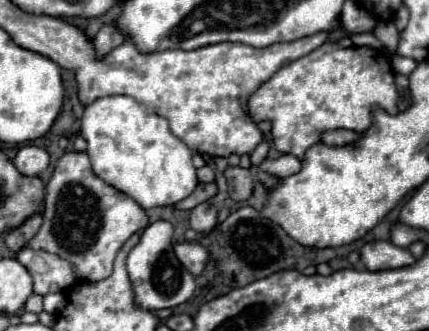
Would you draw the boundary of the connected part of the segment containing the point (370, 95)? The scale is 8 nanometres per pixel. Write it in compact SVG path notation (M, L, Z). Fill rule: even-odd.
M324 43L262 83L250 97L248 109L254 121L272 119L272 137L278 151L302 159L310 145L320 143L324 131L340 127L356 133L366 131L370 127L372 107L376 105L394 115L398 113L396 101L394 71L382 51L370 47L338 49L336 43Z

